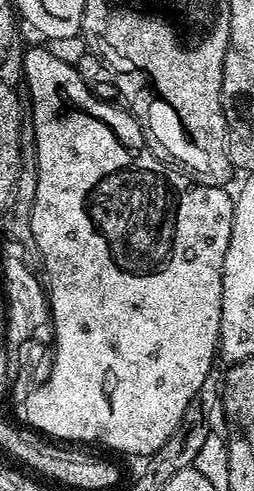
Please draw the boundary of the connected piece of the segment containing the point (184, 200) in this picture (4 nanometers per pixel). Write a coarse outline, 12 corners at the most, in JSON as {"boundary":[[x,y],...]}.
{"boundary":[[24,52],[52,369],[148,458],[214,368],[233,197]]}

